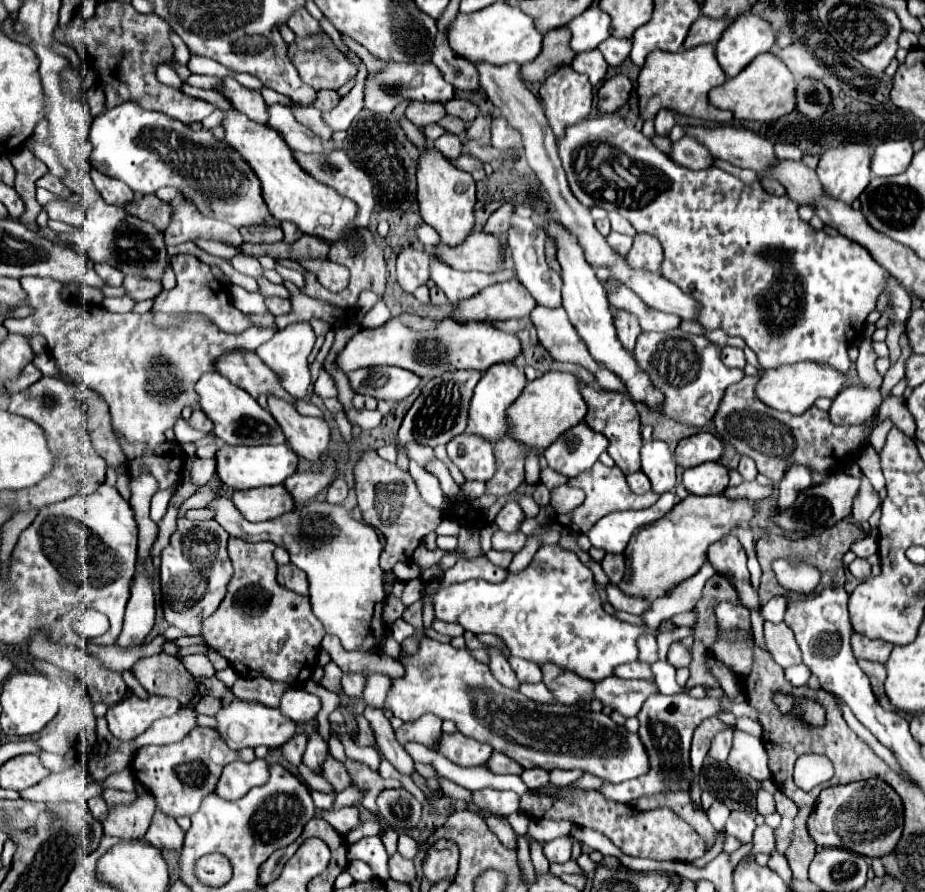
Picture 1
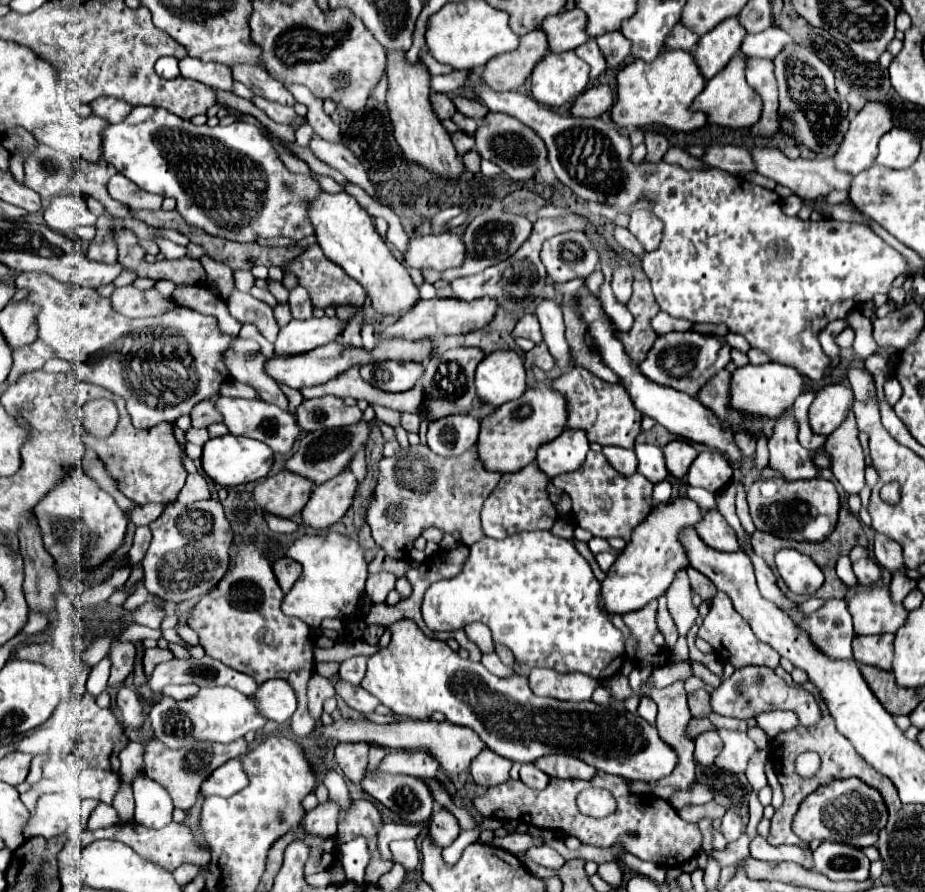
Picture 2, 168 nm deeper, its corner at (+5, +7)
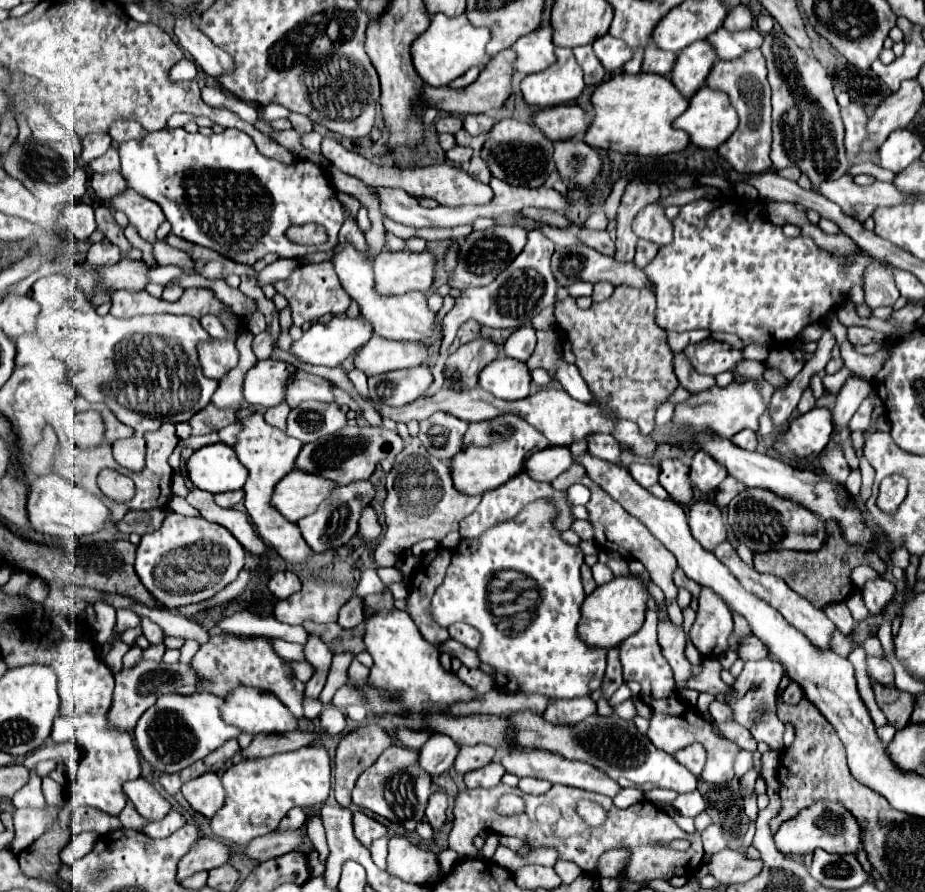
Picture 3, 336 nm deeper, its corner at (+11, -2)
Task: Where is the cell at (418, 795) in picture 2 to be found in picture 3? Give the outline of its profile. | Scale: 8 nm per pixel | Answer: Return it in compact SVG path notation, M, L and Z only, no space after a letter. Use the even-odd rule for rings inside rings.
M390 746L358 778L352 790L352 802L358 808L366 808L390 822L404 826L406 830L414 830L416 824L424 818L430 794L432 794L432 782L430 776L424 774L424 770L418 764L418 750L404 746Z

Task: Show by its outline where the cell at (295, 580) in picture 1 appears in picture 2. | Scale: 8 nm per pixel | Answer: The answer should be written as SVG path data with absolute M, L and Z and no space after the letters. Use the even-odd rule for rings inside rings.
M288 557L278 559L278 561L272 565L272 569L274 569L274 575L276 575L276 579L278 579L278 585L282 587L284 593L288 593L288 591L292 589L294 581L296 581L296 579L300 577L300 573L302 573L302 565L298 565L298 561L288 559Z

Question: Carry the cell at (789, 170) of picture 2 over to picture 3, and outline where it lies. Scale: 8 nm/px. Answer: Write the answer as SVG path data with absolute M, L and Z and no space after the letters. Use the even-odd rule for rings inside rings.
M844 174L838 180L822 182L820 192L828 200L836 202L844 214L848 214L850 218L858 218L860 224L864 224L876 208L900 206L900 202L904 202L904 196L892 186L892 182L876 180L870 186L858 186L854 184L850 174Z

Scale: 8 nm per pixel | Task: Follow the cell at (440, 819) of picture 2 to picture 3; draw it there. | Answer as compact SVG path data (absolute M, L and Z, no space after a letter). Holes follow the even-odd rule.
M442 790L432 792L432 798L428 798L428 806L426 806L426 818L436 832L446 822L446 810L448 810L448 796Z

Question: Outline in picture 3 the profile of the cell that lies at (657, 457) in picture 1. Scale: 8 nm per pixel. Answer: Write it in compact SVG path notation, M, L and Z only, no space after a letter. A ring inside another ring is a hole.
M634 462L634 464L630 464L628 470L630 470L632 478L634 478L640 486L644 486L644 488L650 488L650 486L658 484L658 474L660 474L660 470L658 470L656 466L652 466L652 464Z

